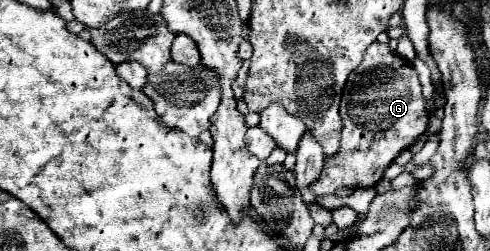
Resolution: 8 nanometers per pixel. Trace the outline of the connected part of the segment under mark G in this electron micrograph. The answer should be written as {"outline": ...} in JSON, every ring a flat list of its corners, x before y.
{"outline":[[374,42,366,54,360,66,350,74,348,84,344,86,342,104,340,104,340,116,342,116,342,144,340,150,332,158,324,158,324,170,320,172,318,182,312,182,312,194,324,196,334,194,336,188,370,188,378,184,384,176,386,166,406,148,410,148,426,130,428,126,428,112,426,112,426,100,420,92,418,74,412,68,408,60,404,60,400,54,394,54,386,44]]}

